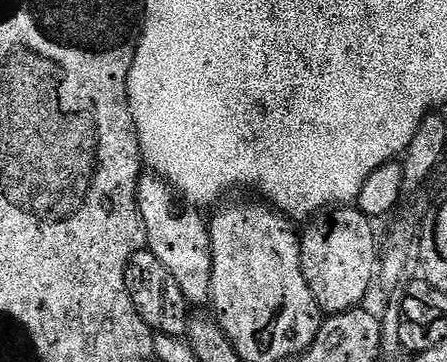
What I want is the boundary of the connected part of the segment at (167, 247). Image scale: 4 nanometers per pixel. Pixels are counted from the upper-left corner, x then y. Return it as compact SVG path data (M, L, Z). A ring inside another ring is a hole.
M154 173L140 174L137 185L137 201L139 202L141 221L145 225L147 234L146 250L152 251L157 257L157 261L161 261L161 265L165 265L165 269L169 269L169 277L173 277L173 281L177 281L177 286L181 288L181 293L185 293L188 304L192 308L203 306L206 308L211 301L211 282L213 281L211 233L208 220L202 219L199 216L202 214L194 206L184 202L171 184Z

